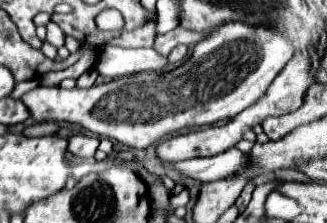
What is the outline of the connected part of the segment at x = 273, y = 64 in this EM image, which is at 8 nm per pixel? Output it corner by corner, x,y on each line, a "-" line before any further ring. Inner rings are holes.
225,23
207,39
199,41
191,53
191,57
177,69
165,73
135,73
127,77
119,77
111,83
93,85
89,89
63,89
63,87
35,87
25,93
21,101
31,111
35,121
69,121
77,123
91,133
107,137
111,141
119,141
131,149
145,149
149,145
159,143
165,137
179,133
181,129
213,125
217,121
229,121
255,103
269,87
269,83
277,77
277,73
285,67
285,63
293,57
295,47
281,33
265,29
265,27
249,27
245,23

